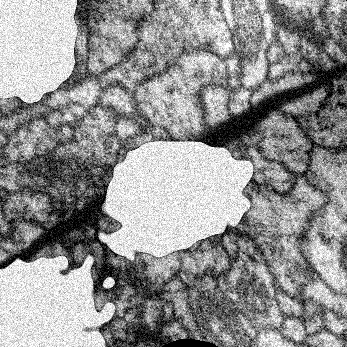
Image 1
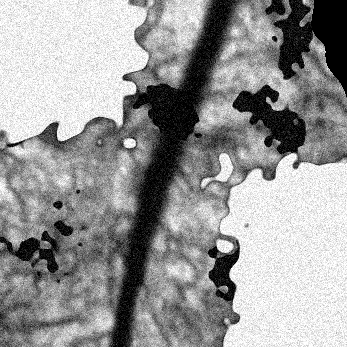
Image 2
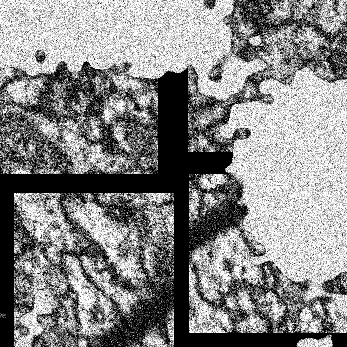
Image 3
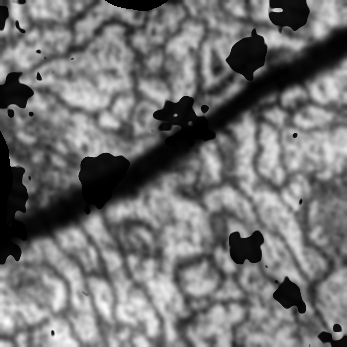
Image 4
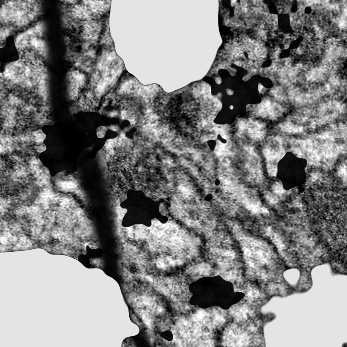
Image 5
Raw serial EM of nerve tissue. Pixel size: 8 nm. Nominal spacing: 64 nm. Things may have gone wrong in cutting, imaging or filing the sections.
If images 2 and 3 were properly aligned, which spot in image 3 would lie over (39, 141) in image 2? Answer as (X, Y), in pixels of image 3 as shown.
(106, 215)

